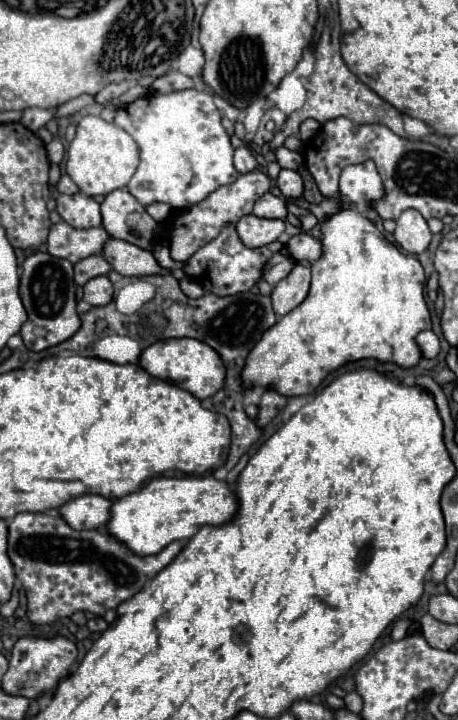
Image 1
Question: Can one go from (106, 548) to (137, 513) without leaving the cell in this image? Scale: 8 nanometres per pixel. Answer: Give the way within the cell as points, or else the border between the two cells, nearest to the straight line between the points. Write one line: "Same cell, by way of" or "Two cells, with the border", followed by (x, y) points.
Two cells, with the border (104, 530), (115, 541), (118, 541), (118, 544), (124, 545), (130, 552), (134, 553), (134, 556), (139, 557), (159, 554), (173, 541), (184, 543)

